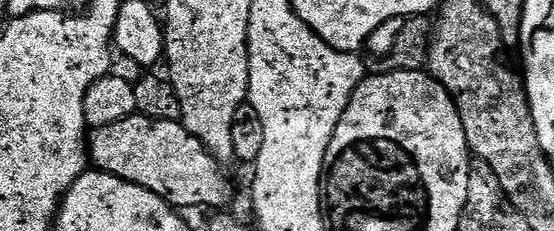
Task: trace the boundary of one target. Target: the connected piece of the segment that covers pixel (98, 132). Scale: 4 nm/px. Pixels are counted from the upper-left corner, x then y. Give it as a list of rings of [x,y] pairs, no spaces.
[[[136,115],[117,123],[109,123],[100,129],[91,129],[89,161],[98,172],[120,177],[137,187],[145,187],[179,211],[199,209],[202,205],[207,211],[219,211],[231,201],[231,181],[223,174],[224,166],[203,146],[201,139],[193,136],[179,121],[158,121],[152,117]]]

